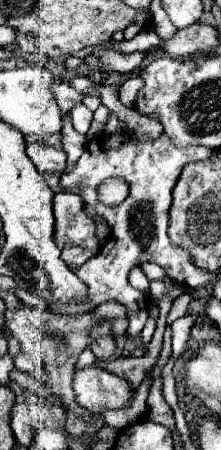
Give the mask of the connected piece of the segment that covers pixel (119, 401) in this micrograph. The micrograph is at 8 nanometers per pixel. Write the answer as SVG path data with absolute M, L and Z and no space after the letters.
M96 364L80 370L76 368L72 388L78 404L92 414L106 408L122 408L132 398L128 382L104 368L98 368Z

